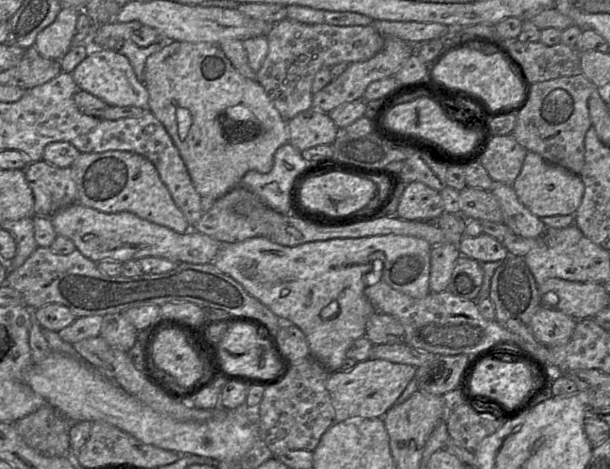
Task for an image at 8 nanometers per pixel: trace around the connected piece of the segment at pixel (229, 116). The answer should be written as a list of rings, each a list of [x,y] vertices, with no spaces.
[[[166,42],[161,51],[148,57],[143,83],[149,93],[149,111],[164,125],[196,191],[206,201],[216,201],[237,188],[248,171],[270,172],[277,149],[289,143],[287,121],[276,110],[263,87],[256,80],[241,75],[219,45]]]

